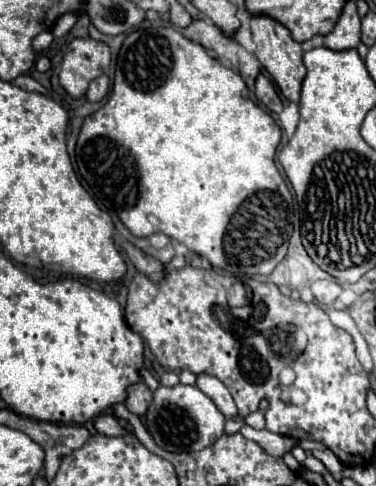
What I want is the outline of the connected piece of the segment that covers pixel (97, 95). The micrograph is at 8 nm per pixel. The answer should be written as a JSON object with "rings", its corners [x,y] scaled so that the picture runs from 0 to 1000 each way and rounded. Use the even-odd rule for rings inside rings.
{"rings":[[[269,154],[263,163],[247,163],[237,183],[231,183],[231,204],[237,208],[269,208],[290,187],[290,158],[285,154]]]}

